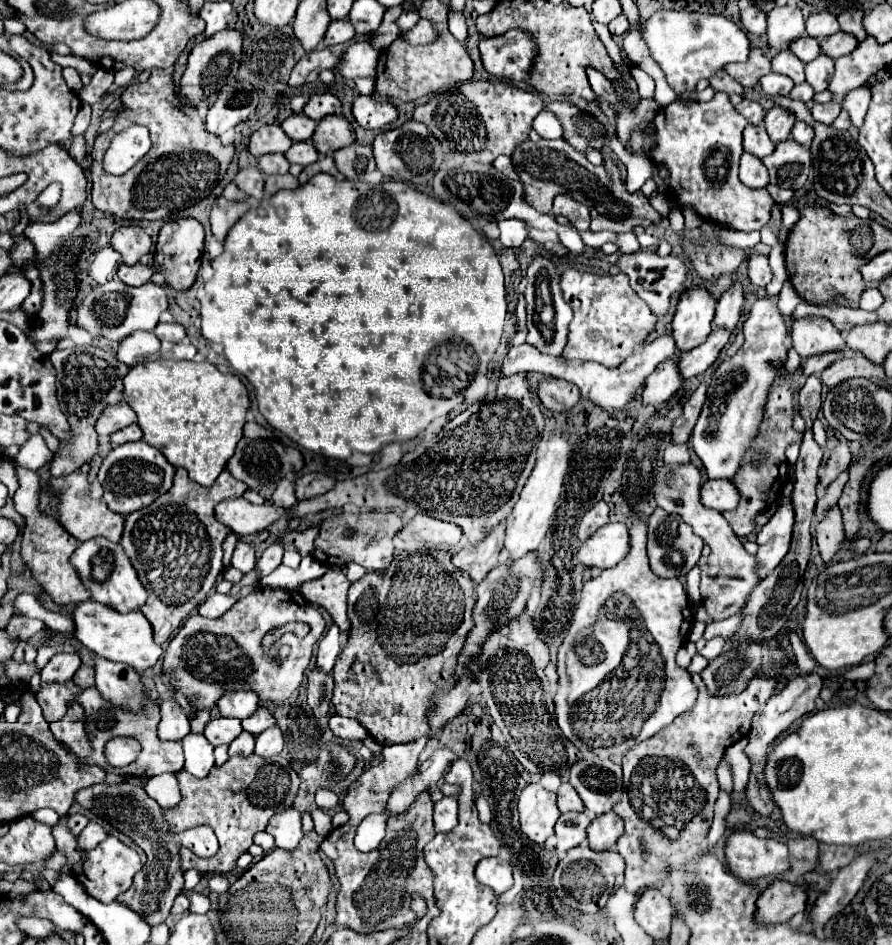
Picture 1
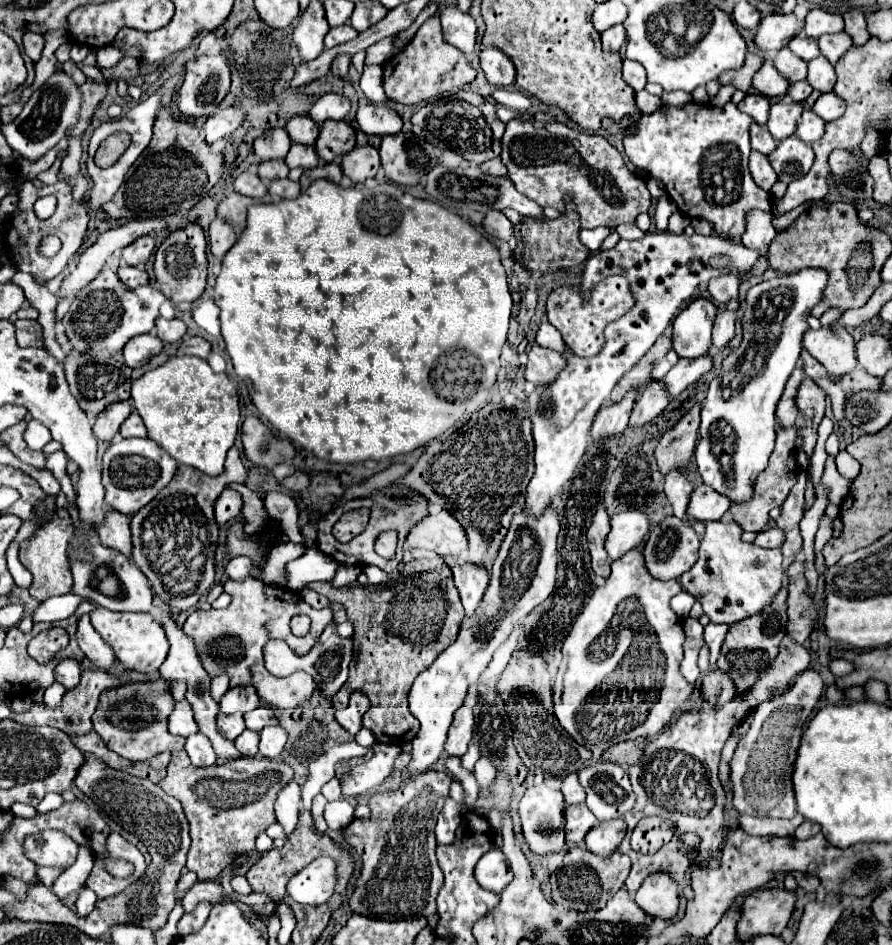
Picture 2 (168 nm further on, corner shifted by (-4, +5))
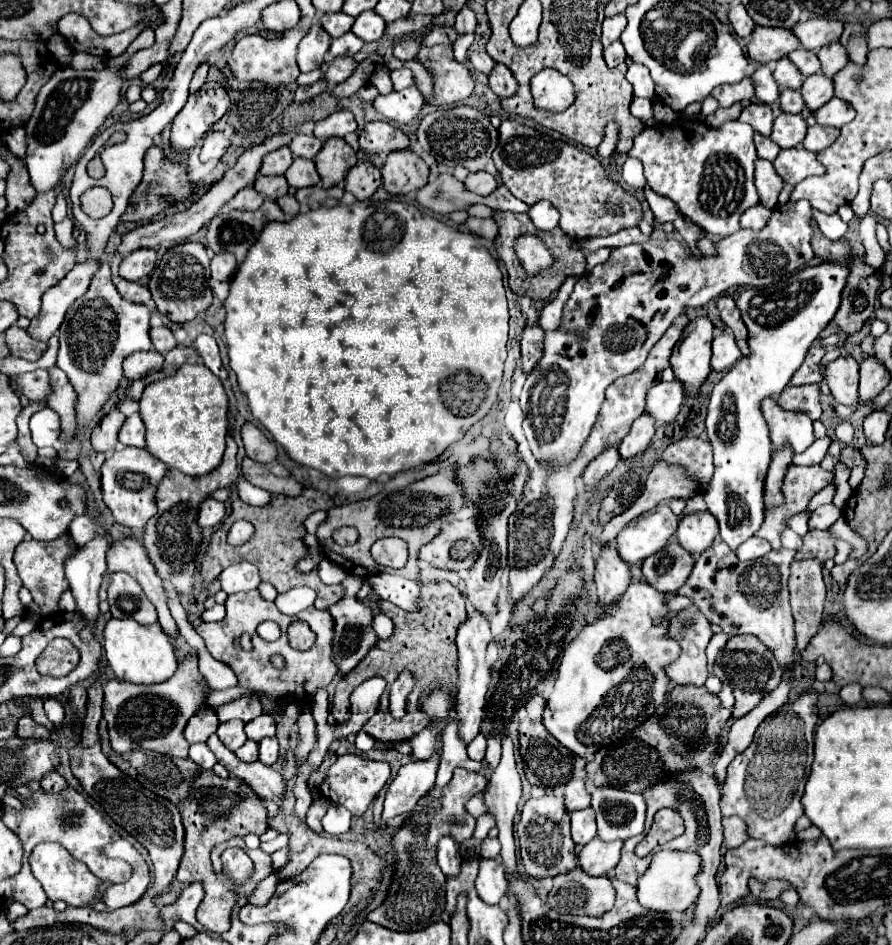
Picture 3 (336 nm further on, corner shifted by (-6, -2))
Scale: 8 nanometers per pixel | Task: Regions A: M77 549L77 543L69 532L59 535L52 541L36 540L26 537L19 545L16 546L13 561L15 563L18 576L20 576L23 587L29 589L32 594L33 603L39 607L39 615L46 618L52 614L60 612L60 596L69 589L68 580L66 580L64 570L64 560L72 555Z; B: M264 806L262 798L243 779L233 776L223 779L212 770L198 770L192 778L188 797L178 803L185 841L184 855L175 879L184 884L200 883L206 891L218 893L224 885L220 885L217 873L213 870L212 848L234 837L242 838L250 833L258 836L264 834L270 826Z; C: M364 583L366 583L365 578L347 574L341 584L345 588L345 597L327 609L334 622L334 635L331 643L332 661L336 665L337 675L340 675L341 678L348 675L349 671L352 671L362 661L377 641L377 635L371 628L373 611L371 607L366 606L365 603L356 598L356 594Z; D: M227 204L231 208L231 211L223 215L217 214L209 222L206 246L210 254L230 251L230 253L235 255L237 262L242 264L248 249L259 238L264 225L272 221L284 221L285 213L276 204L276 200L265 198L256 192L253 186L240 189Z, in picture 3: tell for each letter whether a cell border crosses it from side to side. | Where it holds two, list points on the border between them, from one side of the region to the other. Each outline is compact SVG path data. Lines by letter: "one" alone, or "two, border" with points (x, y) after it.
A: one
B: one
C: one
D: two, border (265, 198), (254, 210), (231, 210)

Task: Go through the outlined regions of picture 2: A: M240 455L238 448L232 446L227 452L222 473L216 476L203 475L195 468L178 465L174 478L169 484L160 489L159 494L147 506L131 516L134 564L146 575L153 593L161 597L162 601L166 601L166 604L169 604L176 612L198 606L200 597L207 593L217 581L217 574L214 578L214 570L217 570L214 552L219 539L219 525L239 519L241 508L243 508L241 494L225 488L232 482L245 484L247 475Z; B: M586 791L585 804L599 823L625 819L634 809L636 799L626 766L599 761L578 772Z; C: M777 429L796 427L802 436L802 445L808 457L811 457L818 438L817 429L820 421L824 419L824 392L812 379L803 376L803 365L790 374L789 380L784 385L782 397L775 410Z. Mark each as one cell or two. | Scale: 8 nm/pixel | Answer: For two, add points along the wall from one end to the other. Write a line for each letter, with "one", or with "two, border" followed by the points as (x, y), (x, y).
A: two, border (225, 488), (213, 502), (214, 521), (218, 525)
B: one
C: two, border (805, 377), (794, 392), (794, 406), (798, 412), (794, 425)

